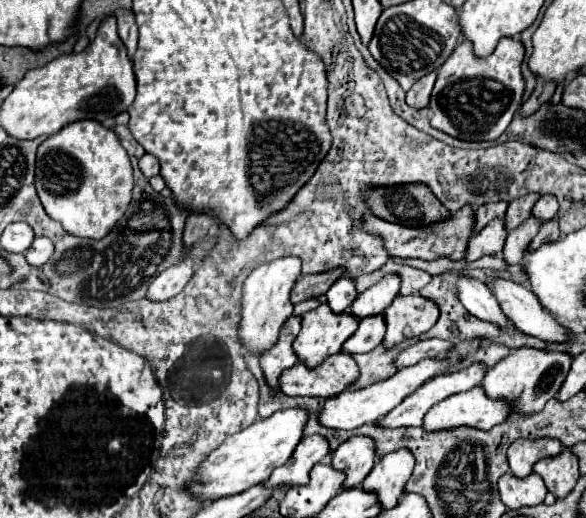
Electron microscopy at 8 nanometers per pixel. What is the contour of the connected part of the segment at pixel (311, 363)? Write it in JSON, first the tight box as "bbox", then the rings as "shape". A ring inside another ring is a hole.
{"bbox":[293,303,359,369],"shape":[[[327,303],[319,305],[315,311],[309,311],[301,317],[301,331],[299,335],[295,337],[293,341],[293,351],[297,355],[297,359],[307,367],[307,369],[315,369],[317,365],[321,365],[327,357],[335,355],[341,351],[341,345],[355,333],[359,321],[349,315],[349,313],[343,313],[343,315],[335,315]]]}

